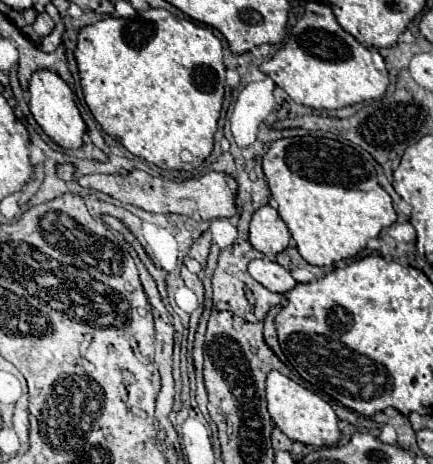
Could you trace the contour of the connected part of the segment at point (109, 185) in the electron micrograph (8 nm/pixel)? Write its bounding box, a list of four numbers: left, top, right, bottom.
[77,170,237,222]

